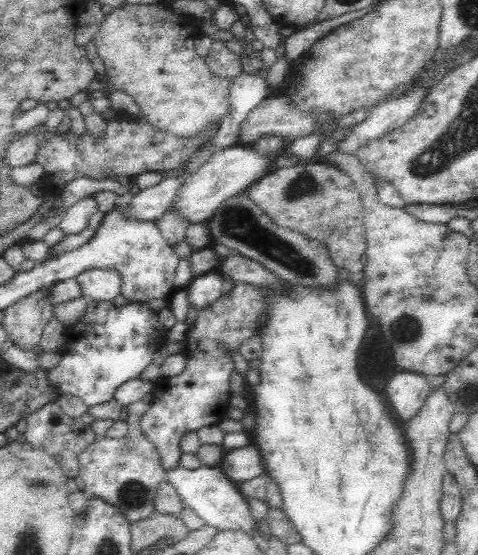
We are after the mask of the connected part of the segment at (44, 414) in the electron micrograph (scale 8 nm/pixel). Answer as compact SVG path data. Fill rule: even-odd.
M58 399L47 401L27 420L27 429L21 434L27 444L33 449L47 452L61 466L62 472L68 477L78 479L80 454L96 440L90 426L85 425L81 418L66 415L59 406Z

